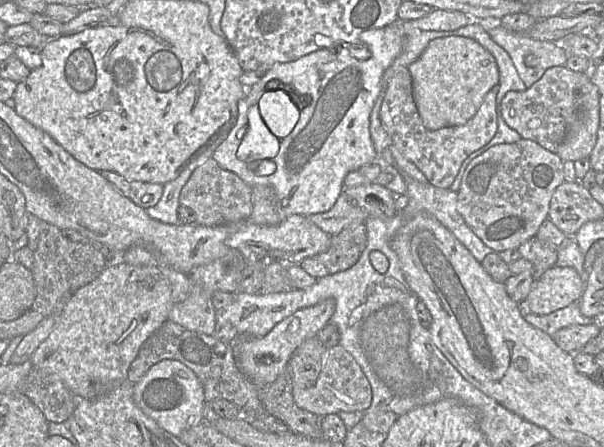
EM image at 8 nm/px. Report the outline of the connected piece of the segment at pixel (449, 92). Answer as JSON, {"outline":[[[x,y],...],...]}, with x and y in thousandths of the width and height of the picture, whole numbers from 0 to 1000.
{"outline":[[[765,81],[712,92],[675,157],[699,275],[715,293],[772,277],[791,248],[803,213],[826,186],[816,123],[785,87]]]}

